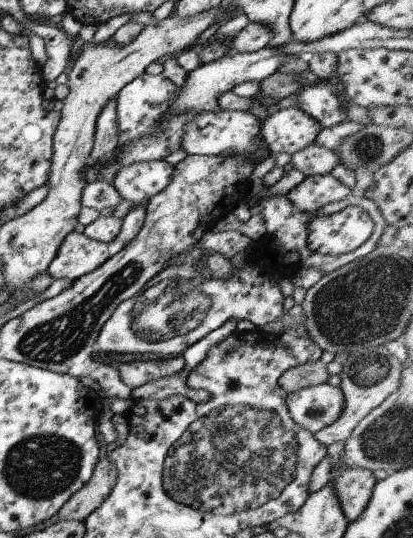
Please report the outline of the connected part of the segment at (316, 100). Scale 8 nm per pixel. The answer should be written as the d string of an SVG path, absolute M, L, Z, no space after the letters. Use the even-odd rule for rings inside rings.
M333 73L328 80L321 80L321 82L318 82L312 87L303 87L303 89L296 94L297 108L304 111L308 116L311 116L321 128L330 128L347 120L345 110L342 110L339 106L339 101L333 94L333 91L336 89L334 84L336 84L337 81L338 76L336 73Z

